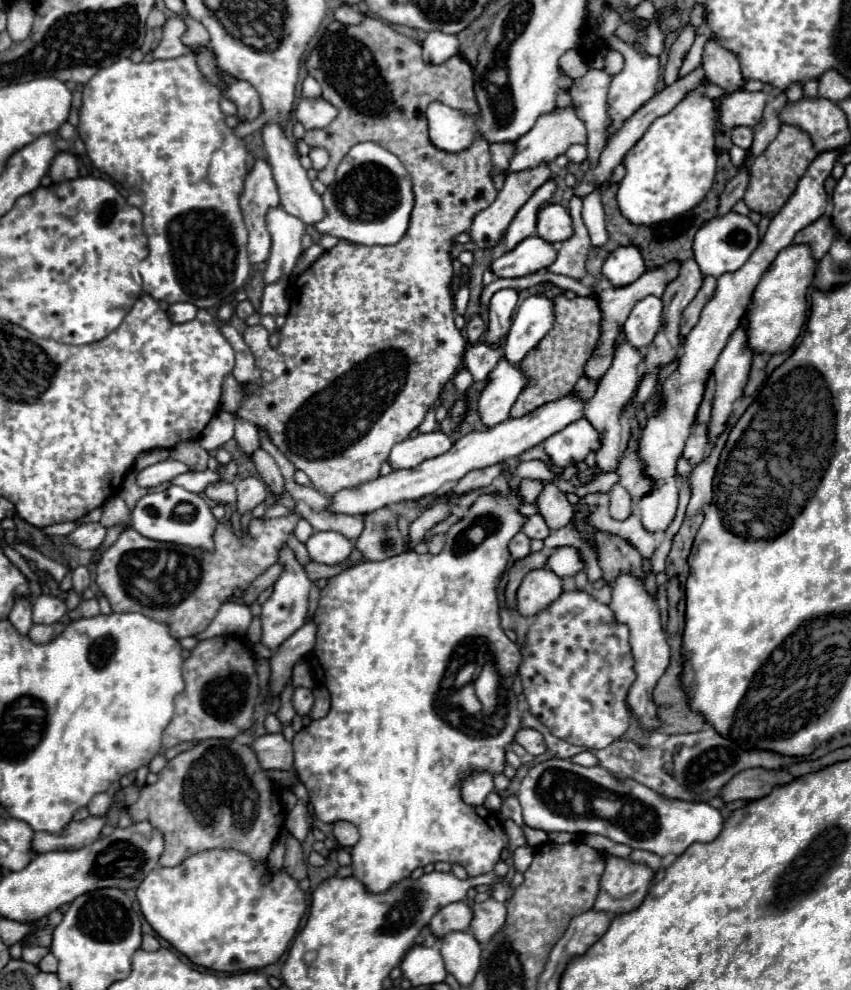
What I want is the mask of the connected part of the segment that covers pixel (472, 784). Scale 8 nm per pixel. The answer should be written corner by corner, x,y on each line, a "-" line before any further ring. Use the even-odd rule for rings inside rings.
487,772
467,776
461,788
461,796
471,806
483,806
487,794
493,792
493,776

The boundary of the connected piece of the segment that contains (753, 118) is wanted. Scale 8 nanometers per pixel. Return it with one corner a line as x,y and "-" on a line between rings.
737,90
725,94
719,102
719,124
725,128
755,126
765,108
765,92

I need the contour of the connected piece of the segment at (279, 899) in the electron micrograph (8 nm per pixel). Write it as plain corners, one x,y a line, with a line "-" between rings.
211,850
191,856
175,868
159,868
151,872
137,888
137,900
145,920
153,930
185,954
193,964
215,972
245,972
265,968
281,958
287,950
299,922
305,914
305,894
299,890
297,880
285,872
273,874
269,884
261,884
261,876
267,872
267,864
253,866
247,856
235,850

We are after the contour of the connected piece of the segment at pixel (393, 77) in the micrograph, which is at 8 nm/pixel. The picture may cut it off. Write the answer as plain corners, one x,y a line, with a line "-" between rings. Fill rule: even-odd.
363,16
361,24
355,26
347,26
341,24
337,20
333,20
323,34
317,38
317,44
311,48
307,60
305,60
305,68
311,76
315,76
315,80
321,84
323,88
323,98
329,100
331,104
335,104
339,108
339,116
325,128
319,130
307,130
305,132
305,142
309,146
321,146
329,152
329,164
319,172
319,180
323,184
331,184
335,180
335,170
339,166
339,160
343,160
343,156
359,142
371,140
383,148
387,148
389,152
393,152
395,156
399,156
399,160
403,162
403,166
407,168
407,172
411,174
413,180
413,188
415,188
415,212
411,214
411,224
409,224
409,232
407,236
393,246
363,246
363,244
349,244
349,242
339,242
335,248
325,250
325,254
311,266
307,268
303,274
299,274
295,278
295,288
293,288
293,296
291,298
291,310
287,314
287,322
281,328
279,336
279,344
277,348
269,344
269,332
263,326
249,326
243,334
245,344
251,348
253,356
255,356
255,364
261,370
261,382
253,384
255,392
243,392
243,400
237,408
237,412
233,414
235,418
243,418
247,422
251,422
253,426
257,426
257,430
263,430
269,434
271,442
279,448
279,452
283,456
287,456
287,460
303,470
309,478
311,484
317,492
321,492
323,496
331,498
337,492
345,490
345,488
357,488
365,482
371,482
379,476
381,464
389,458
391,448
405,440
425,418
425,414
429,412
429,408
439,400
441,390
445,388
445,384
457,374
461,360
463,360
463,352
467,348
467,340
461,336
461,330
455,326
455,302
453,302
453,294
451,294
451,284
453,284
453,266
451,266
451,248
453,248
453,238
461,232
467,232
471,228
473,218
485,210
497,196
497,188
493,186
491,180
491,156
489,156
489,142
485,140
485,136
475,136
473,144
461,152
445,152
439,150
437,146
431,144
429,140
429,128
427,128
427,116
425,110
431,102
443,102
449,108
457,108
467,116
477,116
479,114
479,104
475,100
473,94
473,68
465,62
465,58
461,56
451,56
447,62
435,66
435,64
427,64
421,58
421,44
417,44
415,40
395,32
391,26
387,26
385,22
371,18
371,16

